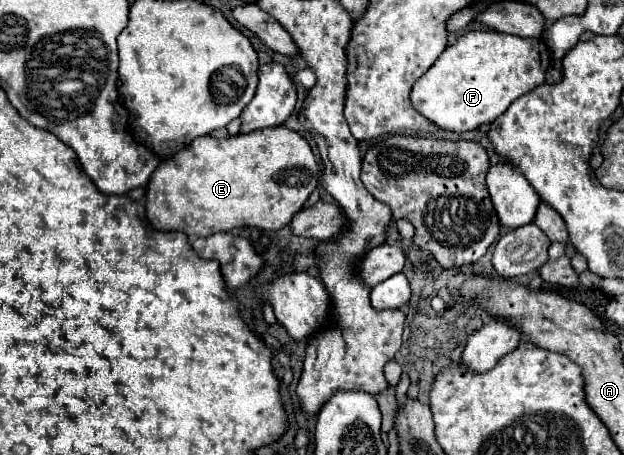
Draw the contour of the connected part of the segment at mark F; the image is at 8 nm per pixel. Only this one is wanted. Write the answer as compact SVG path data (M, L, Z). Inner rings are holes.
M492 29L468 31L454 45L448 45L446 51L438 57L438 61L416 81L416 85L412 87L412 105L426 119L434 121L440 129L454 133L472 131L484 123L492 123L508 109L508 105L514 99L544 83L544 73L548 65L550 65L550 51L546 43L538 39L522 39Z

